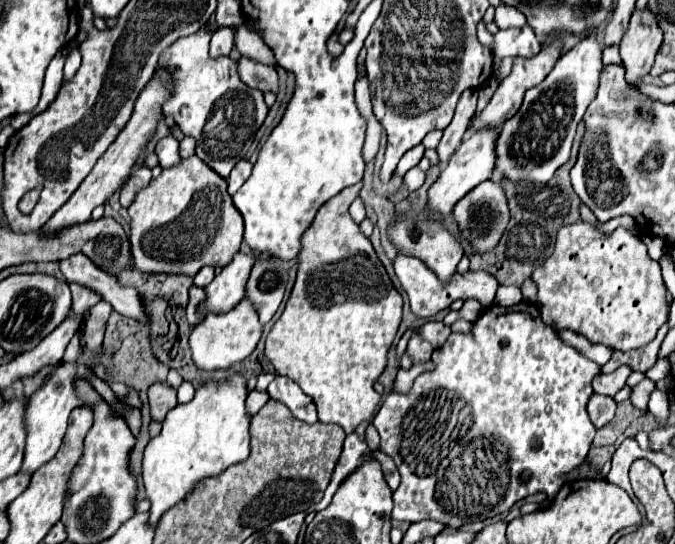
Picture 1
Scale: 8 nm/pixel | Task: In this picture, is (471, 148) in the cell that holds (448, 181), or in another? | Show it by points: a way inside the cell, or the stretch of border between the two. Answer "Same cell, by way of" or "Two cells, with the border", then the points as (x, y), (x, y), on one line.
Same cell, by way of (469, 168)

